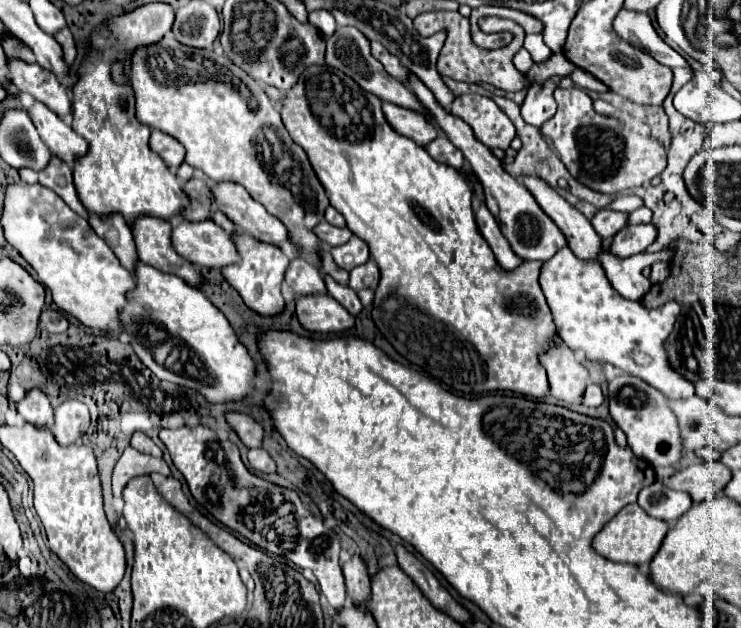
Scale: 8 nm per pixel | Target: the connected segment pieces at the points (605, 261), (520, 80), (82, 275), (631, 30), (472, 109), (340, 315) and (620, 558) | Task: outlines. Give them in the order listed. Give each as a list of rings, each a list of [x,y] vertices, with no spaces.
[[[604,249],[600,253],[600,263],[606,271],[608,281],[624,299],[640,301],[652,285],[642,275],[642,269],[650,267],[654,261],[668,263],[670,257],[672,257],[672,251],[658,251],[658,253],[638,253],[628,259],[620,259],[620,257],[614,257],[608,249]]]
[[[434,11],[434,13],[422,13],[414,19],[414,27],[422,37],[428,37],[440,29],[448,31],[446,43],[438,55],[438,73],[456,81],[466,81],[466,83],[490,83],[502,91],[522,91],[528,85],[526,75],[522,75],[514,63],[512,57],[522,49],[522,33],[518,33],[510,45],[496,49],[496,51],[486,51],[480,49],[478,45],[472,43],[470,37],[470,21],[462,17],[458,11]]]
[[[40,183],[10,185],[4,201],[2,225],[8,243],[14,245],[20,251],[20,255],[34,267],[34,271],[38,273],[38,281],[50,289],[52,299],[62,313],[74,317],[88,329],[98,329],[104,333],[110,331],[112,323],[120,323],[120,309],[126,301],[126,295],[136,287],[134,277],[120,265],[120,261],[116,261],[116,255],[94,233],[88,221],[78,217],[54,191],[42,187]]]
[[[622,8],[618,16],[615,17],[613,21],[613,29],[616,31],[618,36],[626,43],[632,43],[632,39],[634,39],[634,45],[638,47],[638,49],[642,49],[644,53],[648,53],[650,57],[654,57],[658,63],[662,63],[662,65],[684,65],[684,67],[689,66],[686,63],[686,59],[682,57],[682,55],[678,55],[670,45],[666,45],[664,41],[662,41],[662,37],[656,33],[656,29],[652,27],[652,23],[650,23],[650,17],[646,15],[646,13],[636,13],[636,11],[626,11],[626,9]]]
[[[476,93],[456,97],[452,103],[452,115],[466,121],[474,131],[474,137],[490,149],[508,149],[514,139],[512,121],[488,97]]]
[[[330,295],[300,297],[296,301],[296,315],[300,325],[310,333],[342,333],[354,327],[354,317],[338,305]]]
[[[632,503],[632,505],[626,505],[614,519],[610,519],[608,525],[604,525],[600,533],[596,533],[592,547],[598,555],[602,555],[606,559],[612,559],[616,563],[630,563],[630,565],[642,567],[660,549],[660,543],[662,543],[666,531],[668,531],[668,525],[648,517],[636,503]]]

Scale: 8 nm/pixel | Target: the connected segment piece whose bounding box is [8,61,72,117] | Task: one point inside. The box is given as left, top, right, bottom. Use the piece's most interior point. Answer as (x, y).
(30, 78)

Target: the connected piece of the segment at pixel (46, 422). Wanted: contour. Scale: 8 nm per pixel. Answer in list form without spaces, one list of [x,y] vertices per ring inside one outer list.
[[[40,389],[28,391],[18,403],[16,403],[18,413],[32,423],[34,427],[46,427],[51,429],[54,425],[54,409],[48,401],[48,397]]]

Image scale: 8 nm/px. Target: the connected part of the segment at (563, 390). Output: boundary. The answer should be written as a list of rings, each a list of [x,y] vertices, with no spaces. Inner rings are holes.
[[[556,339],[554,341],[556,347],[552,347],[548,353],[542,355],[542,365],[544,369],[548,371],[548,381],[550,381],[550,393],[564,401],[566,405],[580,405],[582,403],[582,395],[584,395],[584,389],[588,385],[588,371],[574,359],[574,353],[560,341]]]

